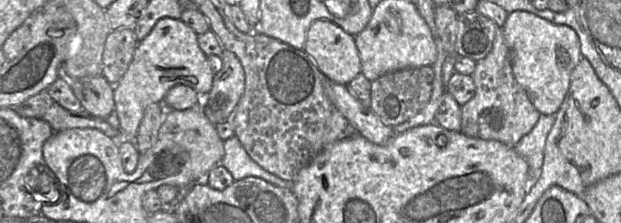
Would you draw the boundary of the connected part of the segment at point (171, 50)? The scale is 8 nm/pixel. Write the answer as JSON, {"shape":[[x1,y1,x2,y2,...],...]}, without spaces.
{"shape":[[164,17,159,19,149,34,137,42,132,61,120,81,114,85,115,110,120,121,120,132,123,140,134,141,145,109,153,103,162,103,166,93,177,84,193,88,204,97,212,88,214,73,211,70,207,56,201,50,196,32,181,19]]}

